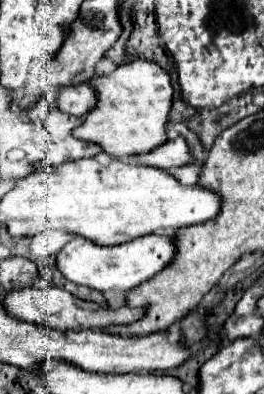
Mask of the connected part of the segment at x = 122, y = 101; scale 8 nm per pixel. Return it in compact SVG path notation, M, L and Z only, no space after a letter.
M132 61L118 65L118 69L108 77L92 79L90 85L96 89L98 103L74 131L78 139L100 145L112 157L144 155L154 151L158 145L168 141L166 125L172 109L172 85L166 71L150 61Z

